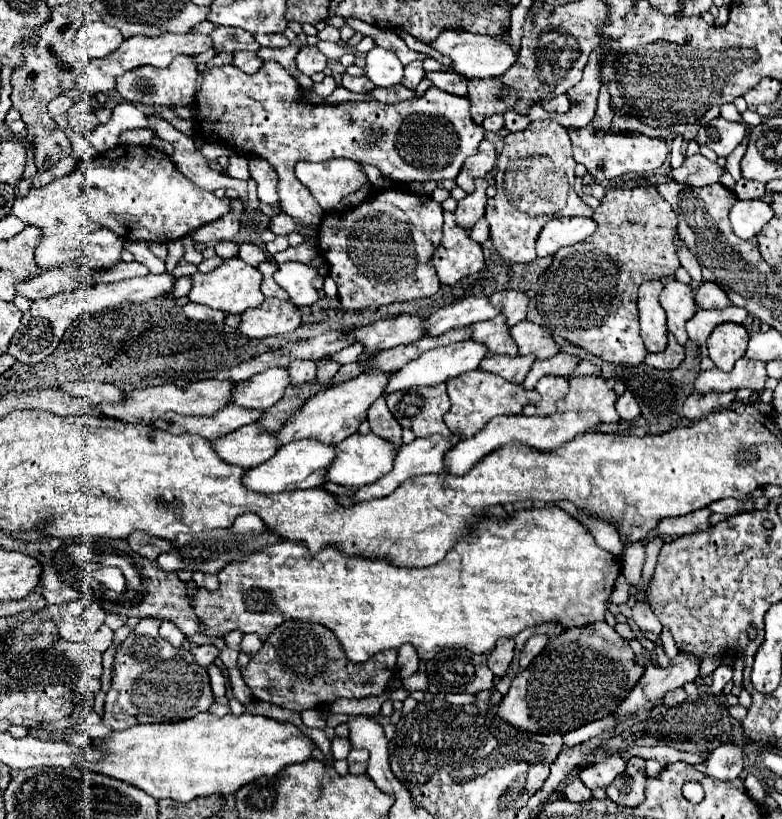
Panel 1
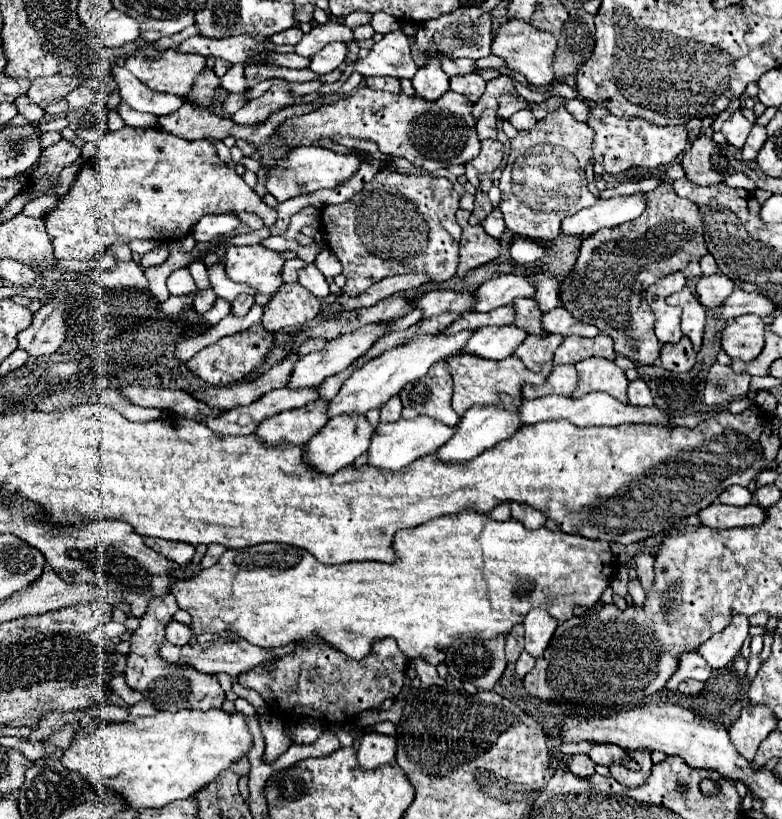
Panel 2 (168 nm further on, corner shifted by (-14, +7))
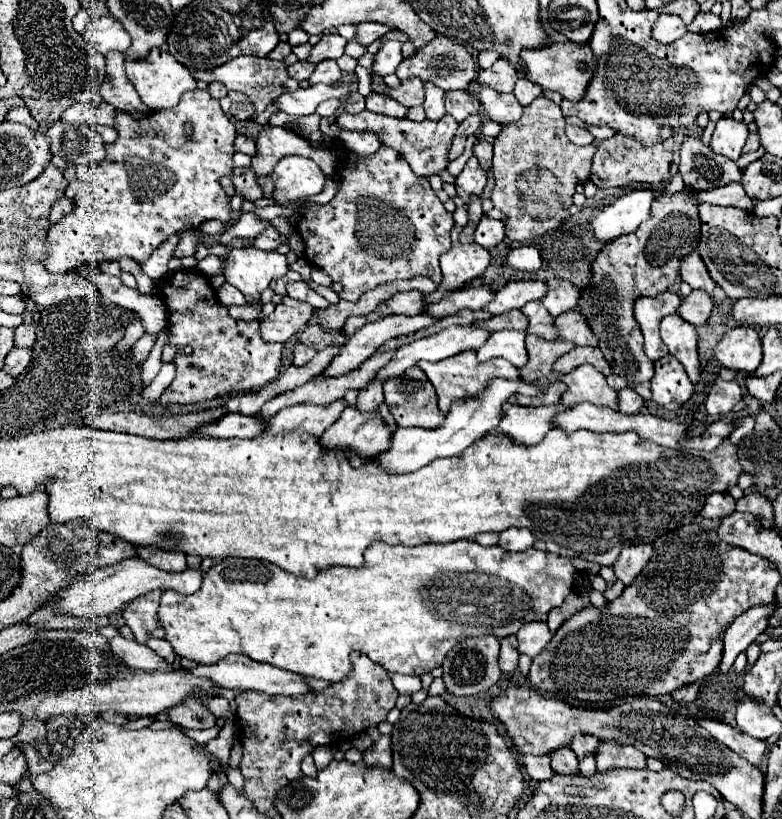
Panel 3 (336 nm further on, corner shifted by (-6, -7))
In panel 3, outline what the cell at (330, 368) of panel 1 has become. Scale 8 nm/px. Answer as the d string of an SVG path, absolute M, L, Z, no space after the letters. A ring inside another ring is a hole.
M416 314L416 316L388 316L382 320L376 320L372 324L362 326L344 346L340 346L340 352L332 358L332 362L324 368L320 378L338 378L352 370L356 370L364 360L368 360L378 346L382 346L386 340L396 336L414 334L416 330L428 328L436 322L436 318L428 314Z

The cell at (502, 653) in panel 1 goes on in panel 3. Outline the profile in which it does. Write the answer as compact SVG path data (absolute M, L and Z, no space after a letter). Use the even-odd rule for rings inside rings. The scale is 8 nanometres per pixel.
M508 636L508 638L502 638L502 648L500 648L500 670L502 672L512 672L516 670L518 666L518 646L516 646L516 638L514 636Z

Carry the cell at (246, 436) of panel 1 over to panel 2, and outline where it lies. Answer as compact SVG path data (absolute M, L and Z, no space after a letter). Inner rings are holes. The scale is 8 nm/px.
M314 400L304 408L292 408L264 420L256 430L256 436L268 444L278 444L284 440L304 444L320 432L328 420L328 404L324 404L324 400Z

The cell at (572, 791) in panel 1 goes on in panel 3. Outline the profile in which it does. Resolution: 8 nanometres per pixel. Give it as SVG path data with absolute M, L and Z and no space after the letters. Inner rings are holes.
M556 750L556 754L550 756L552 758L552 770L556 774L564 774L564 776L572 776L578 774L578 758L576 754L572 754L572 750Z

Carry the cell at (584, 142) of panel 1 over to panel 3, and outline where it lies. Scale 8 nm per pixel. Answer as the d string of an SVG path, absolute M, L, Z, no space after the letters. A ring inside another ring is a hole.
M614 134L608 140L598 140L598 150L592 158L592 176L590 180L598 188L610 186L630 186L630 184L660 184L674 158L674 140L668 138L656 146L640 146L634 138Z

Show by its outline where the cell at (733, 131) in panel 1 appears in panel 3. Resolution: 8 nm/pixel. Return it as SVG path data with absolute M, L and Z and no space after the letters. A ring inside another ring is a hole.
M722 116L716 122L710 146L716 154L728 156L730 160L736 162L742 154L742 146L746 138L748 138L748 128L744 122L736 122L732 116Z

